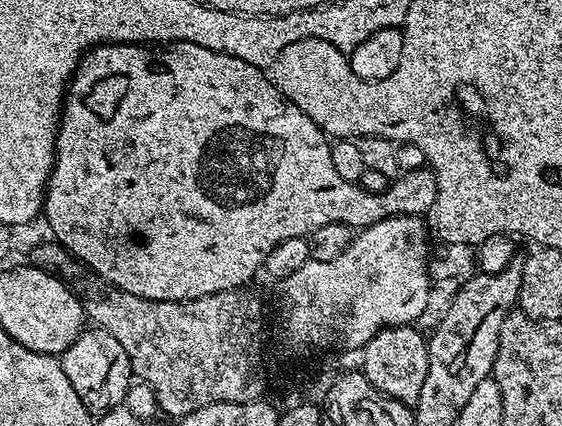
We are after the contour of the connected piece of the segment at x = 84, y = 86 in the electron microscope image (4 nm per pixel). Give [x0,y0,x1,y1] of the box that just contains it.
[43,41,437,301]

